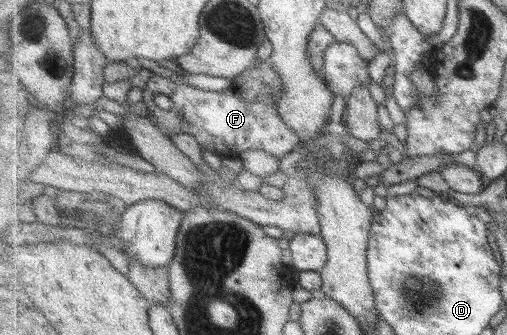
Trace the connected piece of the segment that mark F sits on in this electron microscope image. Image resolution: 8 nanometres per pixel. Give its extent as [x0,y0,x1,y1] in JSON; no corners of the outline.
[142,74,300,159]

